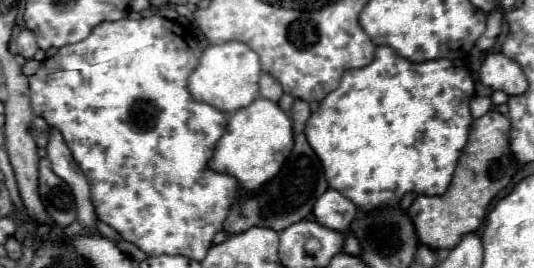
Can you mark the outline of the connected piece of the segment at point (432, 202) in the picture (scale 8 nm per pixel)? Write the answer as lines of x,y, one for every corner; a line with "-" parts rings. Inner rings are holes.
489,111
487,115
475,119
469,129
469,141
459,157
453,181
443,195
417,195
409,207
409,217
415,223
419,241
431,249
453,249
459,239
473,233
485,213
489,201
513,179
517,173
517,161
509,151
509,129
511,123
499,111

